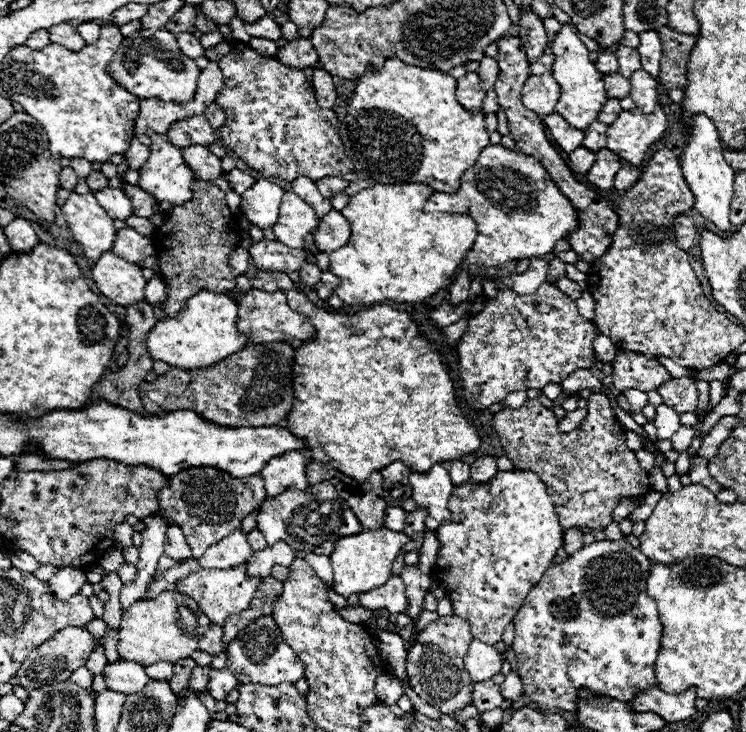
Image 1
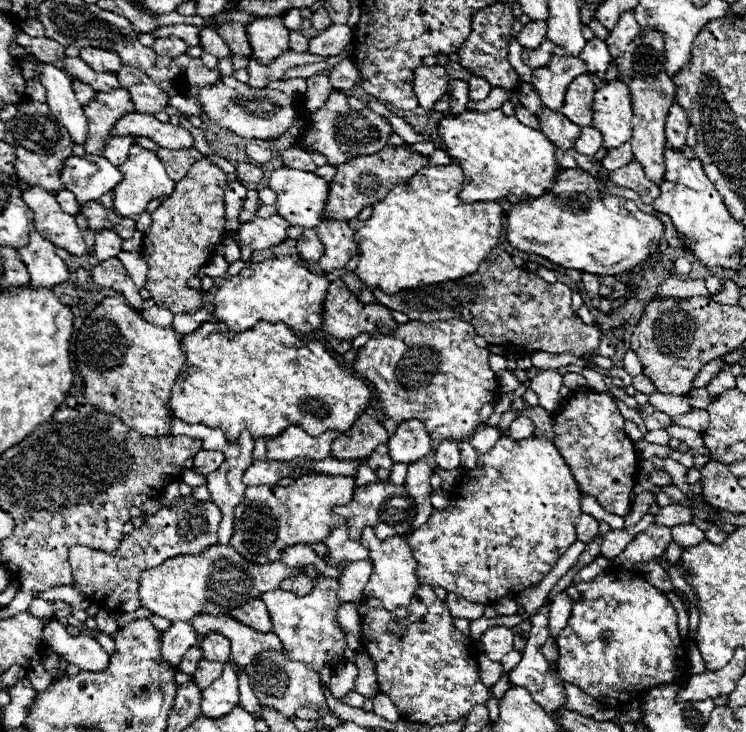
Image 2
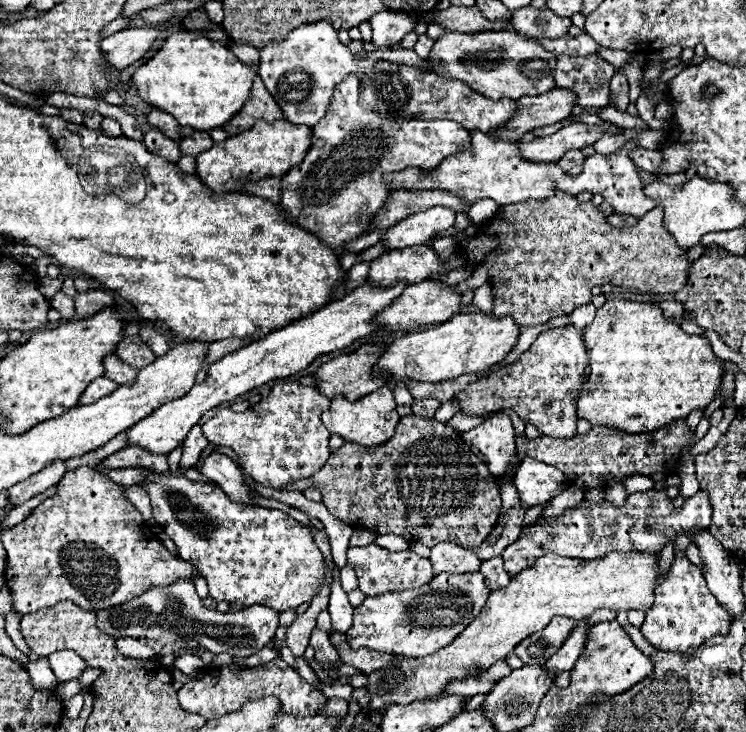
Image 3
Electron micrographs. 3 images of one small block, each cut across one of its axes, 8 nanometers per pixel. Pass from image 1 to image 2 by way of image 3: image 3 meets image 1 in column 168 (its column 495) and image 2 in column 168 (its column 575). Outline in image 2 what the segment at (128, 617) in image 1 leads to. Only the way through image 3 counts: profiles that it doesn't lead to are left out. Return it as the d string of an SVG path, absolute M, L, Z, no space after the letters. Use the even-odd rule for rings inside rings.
M210 546L200 554L186 554L168 558L160 566L148 568L140 574L140 606L150 610L152 614L166 616L168 620L188 622L196 614L228 614L232 608L238 608L250 602L254 596L260 596L268 590L276 590L278 584L290 576L294 568L286 564L266 564L262 568L254 568L254 564L246 564L238 552L230 546Z

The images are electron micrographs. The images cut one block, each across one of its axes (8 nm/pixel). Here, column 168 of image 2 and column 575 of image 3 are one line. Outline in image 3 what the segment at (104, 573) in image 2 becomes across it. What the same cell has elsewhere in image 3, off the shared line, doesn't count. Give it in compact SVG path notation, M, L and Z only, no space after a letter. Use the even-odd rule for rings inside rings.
M648 490L634 492L626 498L624 506L614 506L606 500L590 502L582 500L578 506L564 510L558 518L546 520L538 518L534 524L524 526L520 538L504 550L504 568L516 576L518 572L530 568L546 552L556 552L568 558L594 560L606 556L610 550L618 552L660 552L668 542L672 542L680 532L688 532L694 542L694 532L698 528L708 528L712 516L712 506L708 494L698 490L688 498L680 512L674 510L672 502L664 492Z

